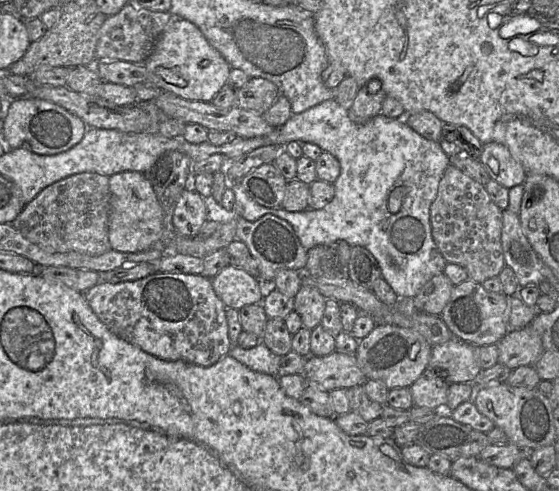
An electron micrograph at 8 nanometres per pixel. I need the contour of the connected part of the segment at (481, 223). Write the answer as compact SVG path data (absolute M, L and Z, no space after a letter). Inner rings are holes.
M452 164L444 171L439 182L437 195L430 208L430 222L433 239L447 263L463 267L468 279L477 283L497 277L505 267L501 246L502 210L491 200L484 186Z

